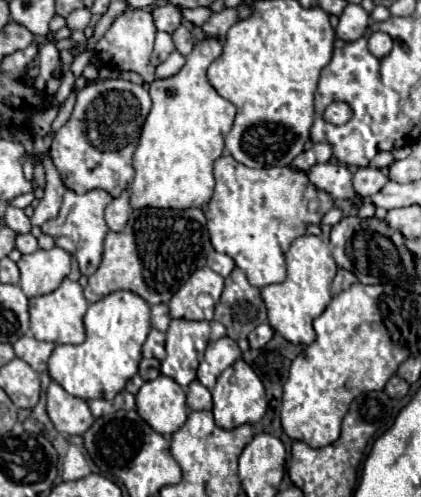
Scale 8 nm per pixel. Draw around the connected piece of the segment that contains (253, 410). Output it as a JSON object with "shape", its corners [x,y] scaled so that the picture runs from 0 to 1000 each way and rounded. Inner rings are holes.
{"shape":[[[565,722],[551,738],[542,738],[518,759],[513,779],[504,787],[504,803],[508,803],[504,831],[508,831],[513,855],[527,863],[556,863],[556,859],[570,859],[580,851],[613,851],[622,843],[622,835],[632,831],[632,819],[637,819],[622,767],[594,742],[594,734],[580,730],[575,722]]]}

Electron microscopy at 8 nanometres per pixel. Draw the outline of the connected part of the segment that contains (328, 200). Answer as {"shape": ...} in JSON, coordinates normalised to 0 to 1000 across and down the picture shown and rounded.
{"shape":[[[542,308],[513,320],[508,356],[508,392],[485,416],[508,501],[546,513],[584,549],[594,573],[613,581],[675,565],[675,509],[689,489],[727,469],[727,457],[746,449],[741,441],[760,449],[760,437],[793,416],[793,400],[765,380],[751,380],[722,344],[694,336],[594,340]]]}

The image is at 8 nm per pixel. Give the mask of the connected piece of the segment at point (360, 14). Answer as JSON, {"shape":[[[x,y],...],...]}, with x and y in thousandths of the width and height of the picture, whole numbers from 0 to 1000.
{"shape":[[[827,10],[808,30],[798,70],[817,82],[846,82],[865,70],[874,54],[874,26],[855,10]]]}

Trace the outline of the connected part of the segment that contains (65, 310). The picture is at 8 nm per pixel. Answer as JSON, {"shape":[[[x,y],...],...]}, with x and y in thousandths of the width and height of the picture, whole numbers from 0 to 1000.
{"shape":[[[152,561],[138,581],[128,581],[114,594],[76,598],[67,610],[71,630],[71,666],[95,686],[124,686],[124,690],[195,690],[200,686],[200,650],[195,638],[209,622],[209,606],[200,602],[190,569],[171,561]]]}

